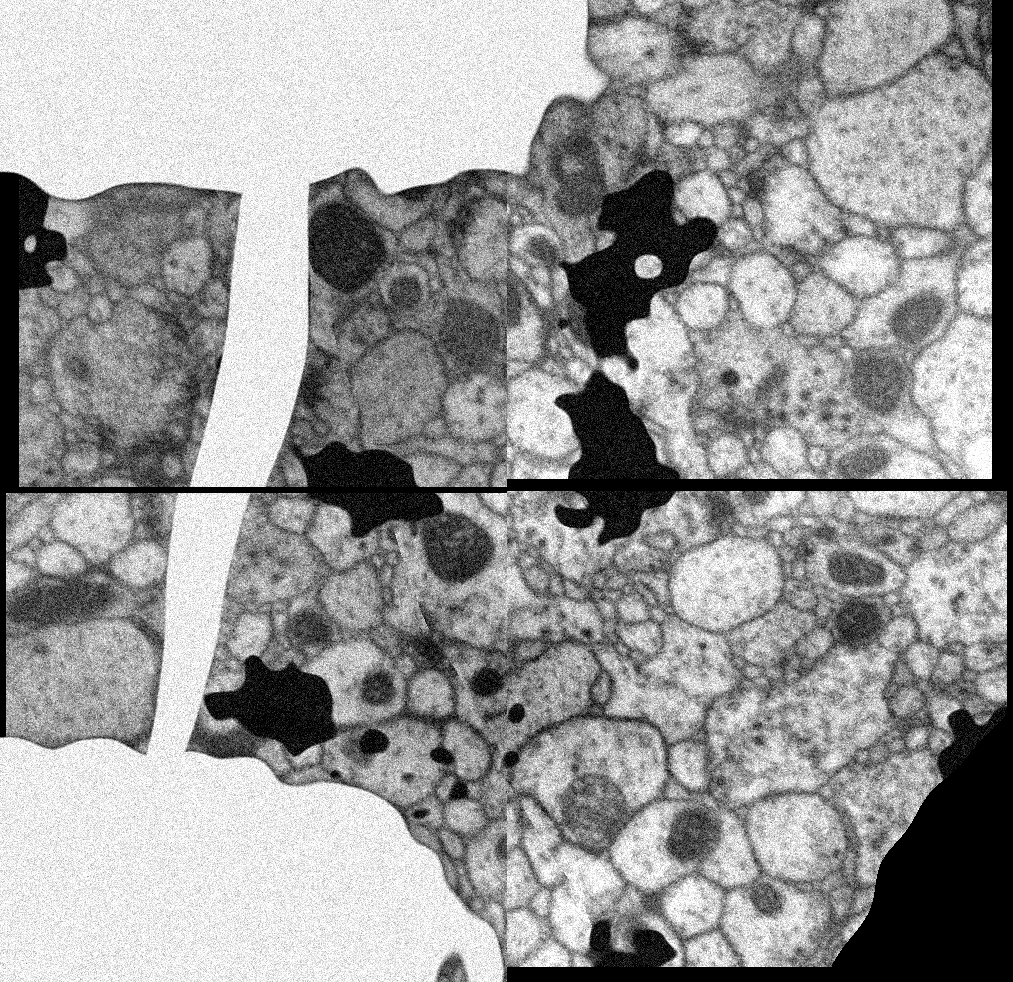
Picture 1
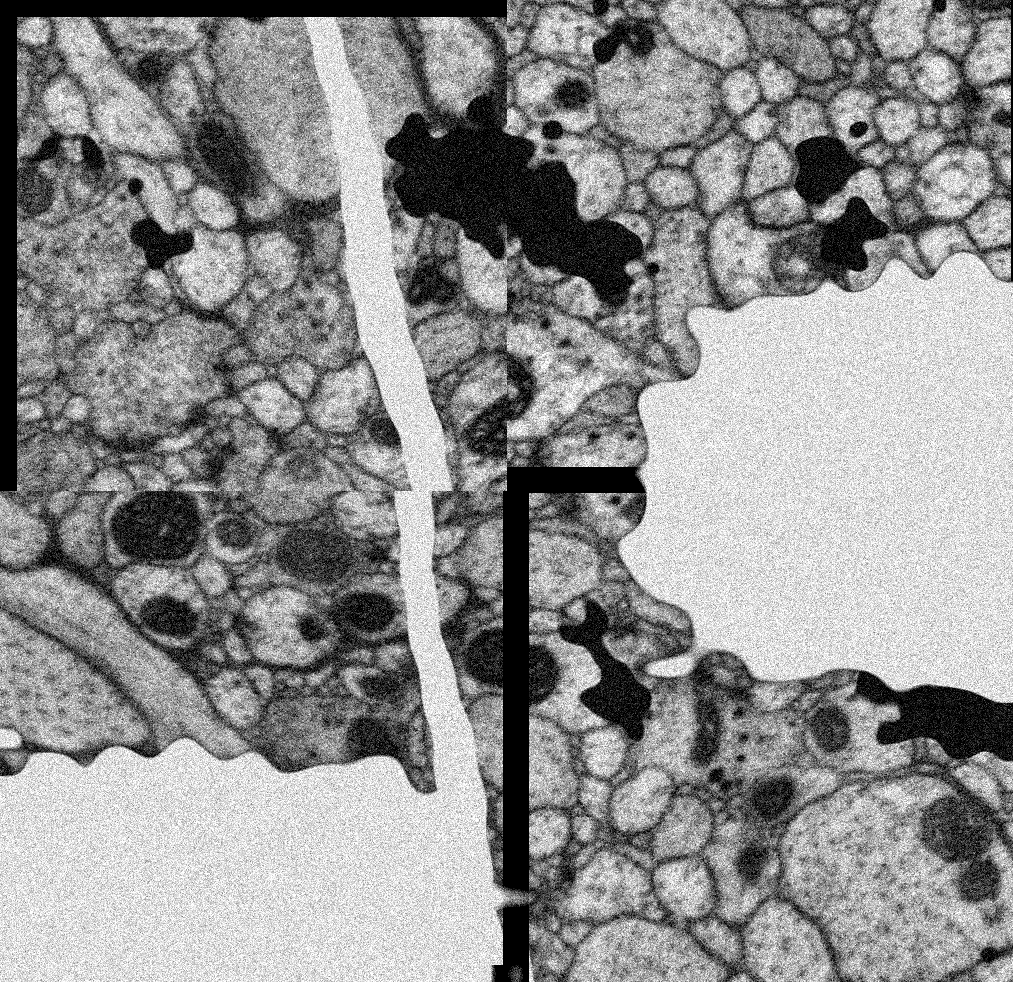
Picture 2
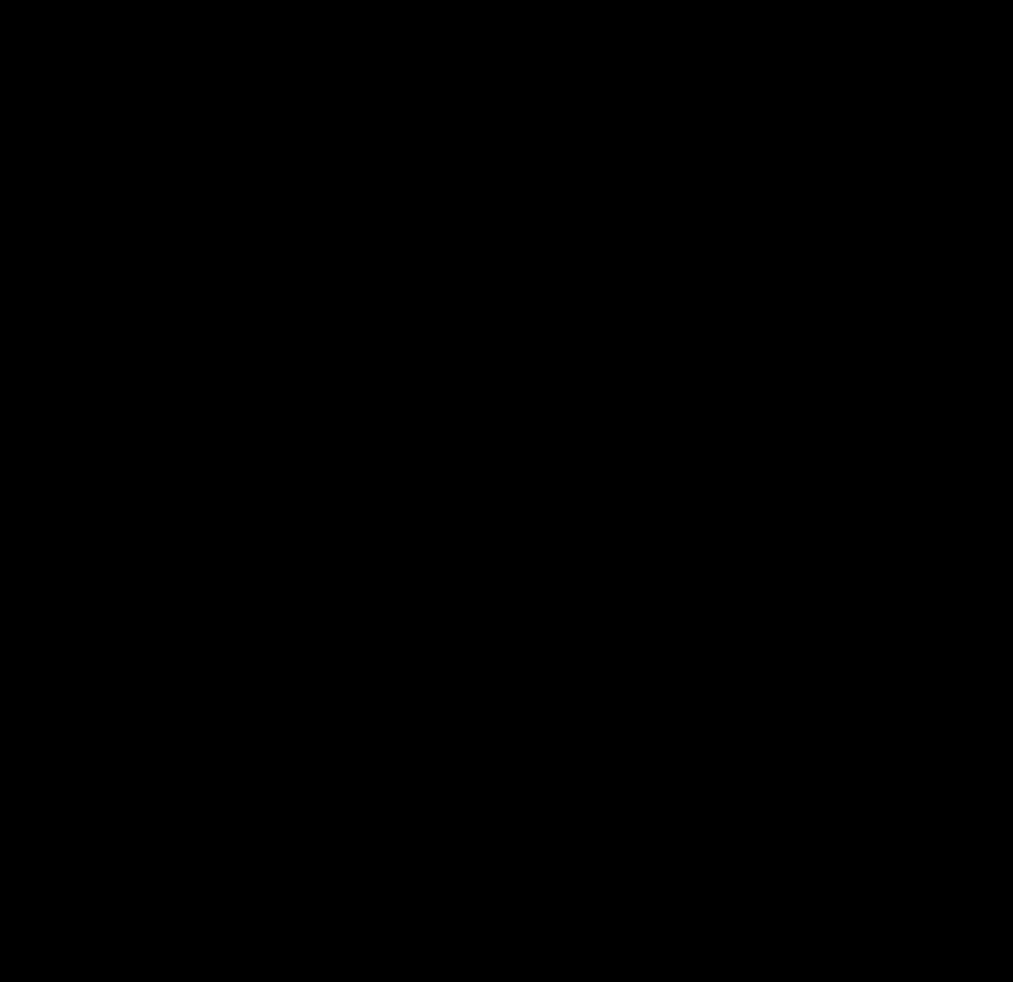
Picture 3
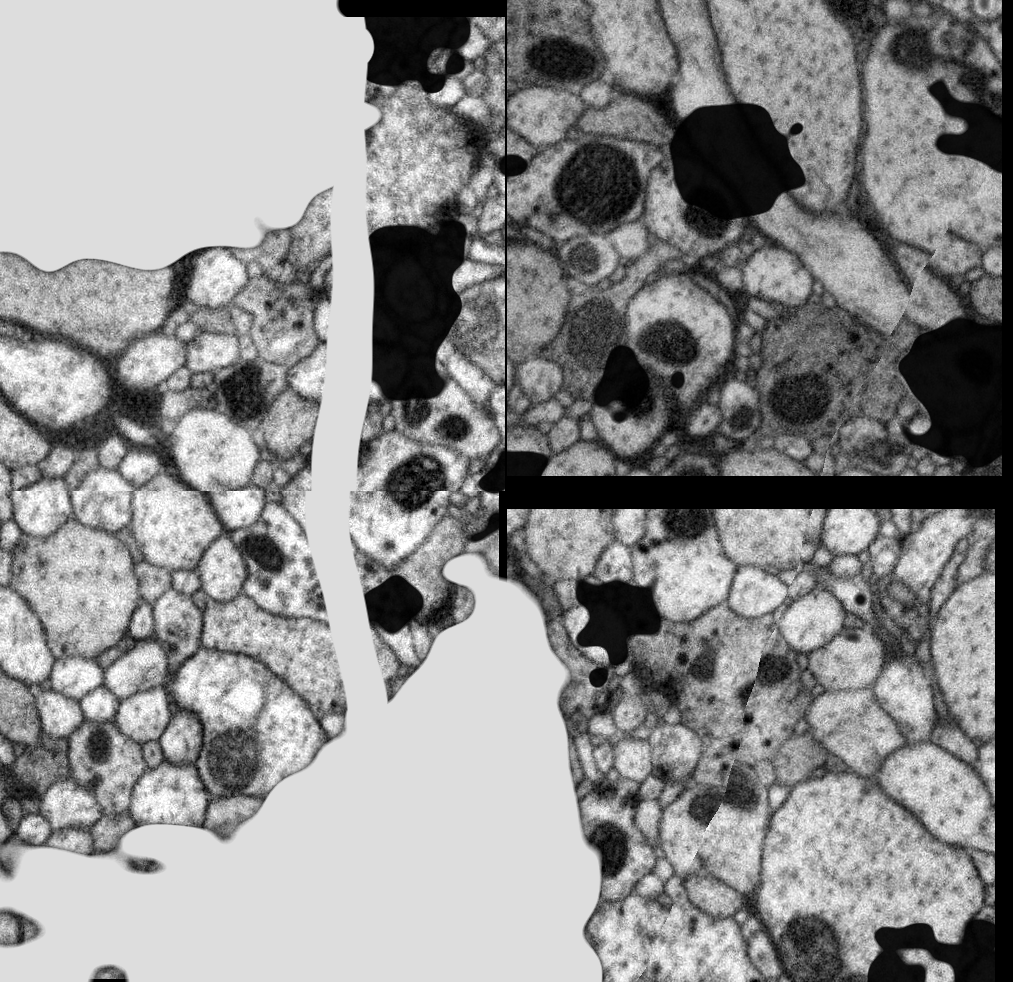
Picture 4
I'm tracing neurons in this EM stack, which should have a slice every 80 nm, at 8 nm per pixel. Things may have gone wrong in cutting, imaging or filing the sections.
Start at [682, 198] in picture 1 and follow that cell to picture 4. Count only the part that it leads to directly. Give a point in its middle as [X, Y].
[849, 529]

